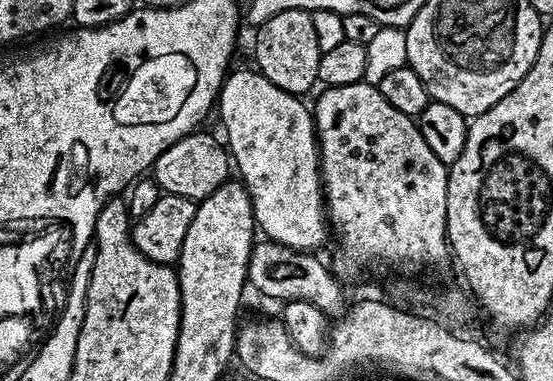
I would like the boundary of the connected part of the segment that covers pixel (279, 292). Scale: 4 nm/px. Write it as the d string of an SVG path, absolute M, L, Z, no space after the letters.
M260 239L251 249L249 258L247 279L250 287L252 289L255 287L261 295L268 296L271 300L279 300L278 302L308 300L326 317L342 317L349 301L347 302L347 296L339 285L340 277L334 271L331 273L315 256L318 255L298 252L295 248L278 244L276 240Z

